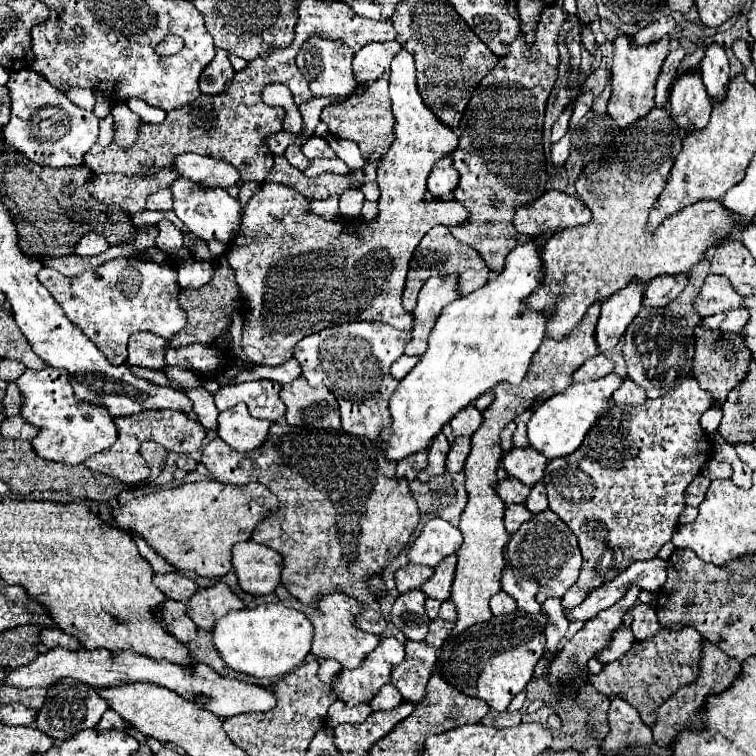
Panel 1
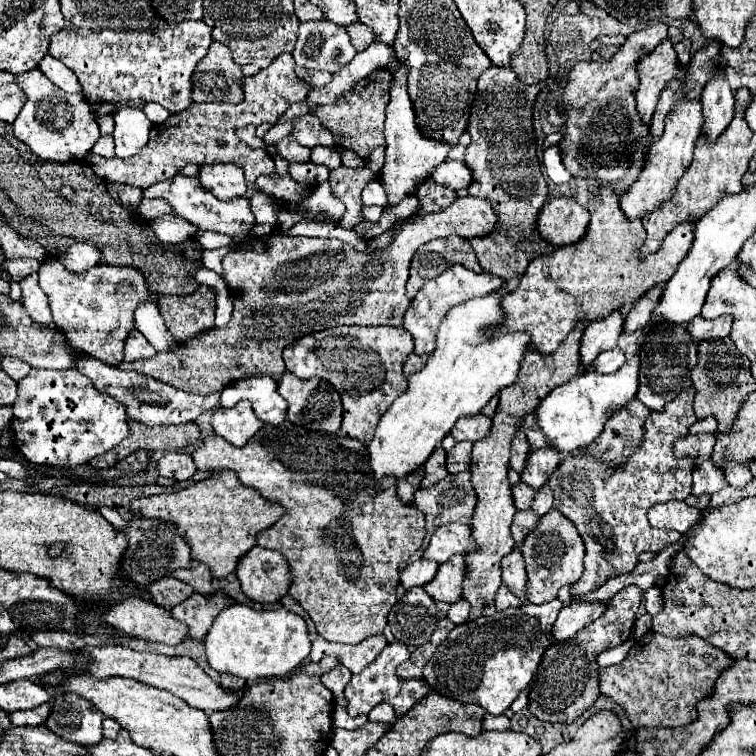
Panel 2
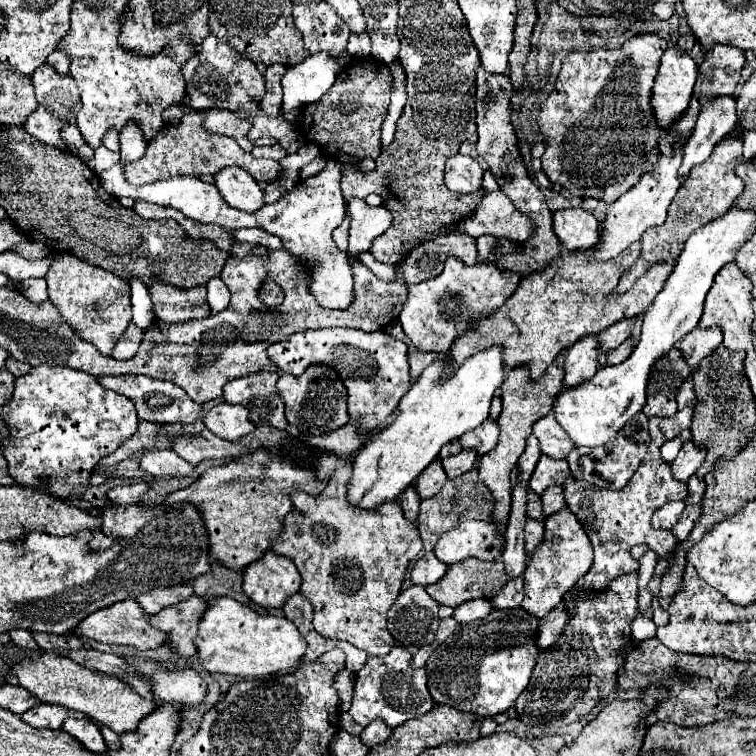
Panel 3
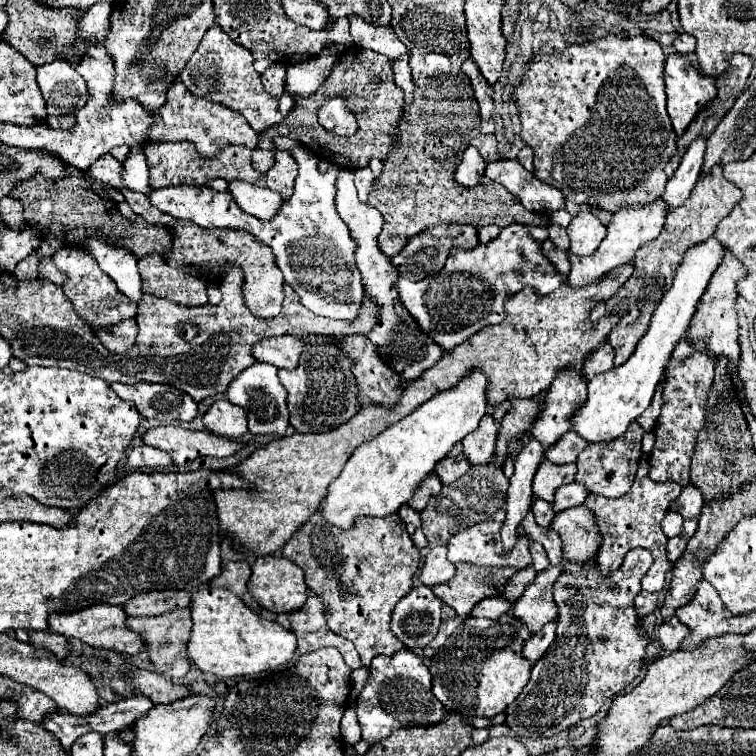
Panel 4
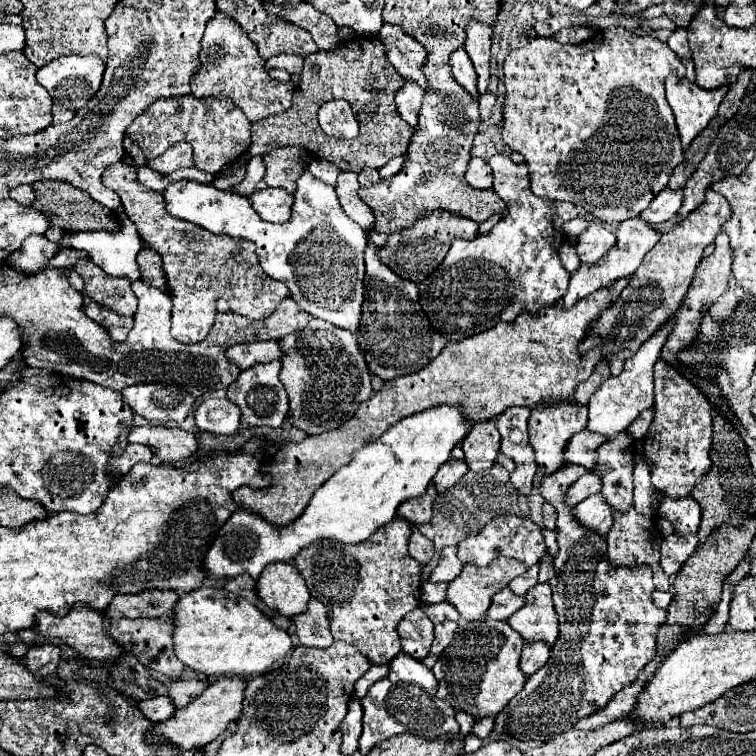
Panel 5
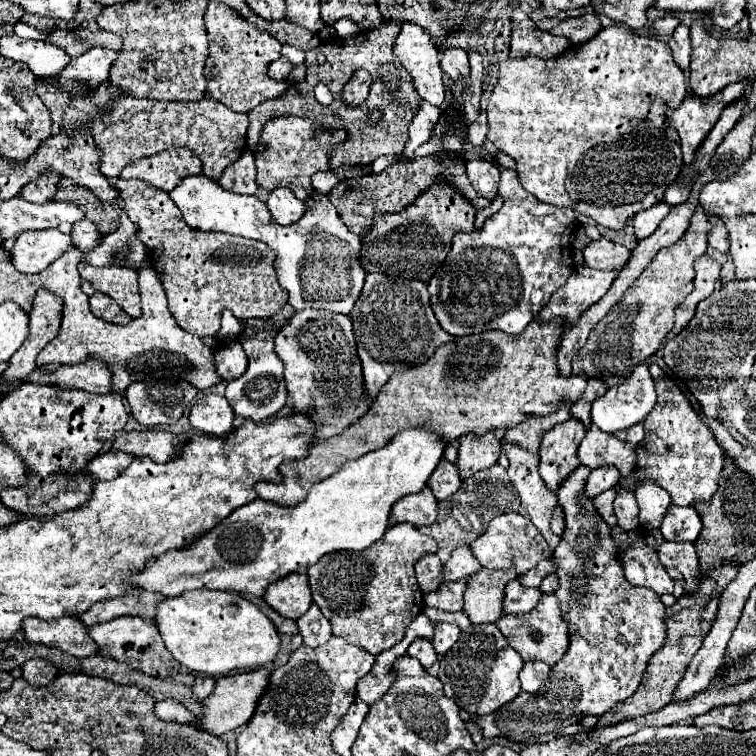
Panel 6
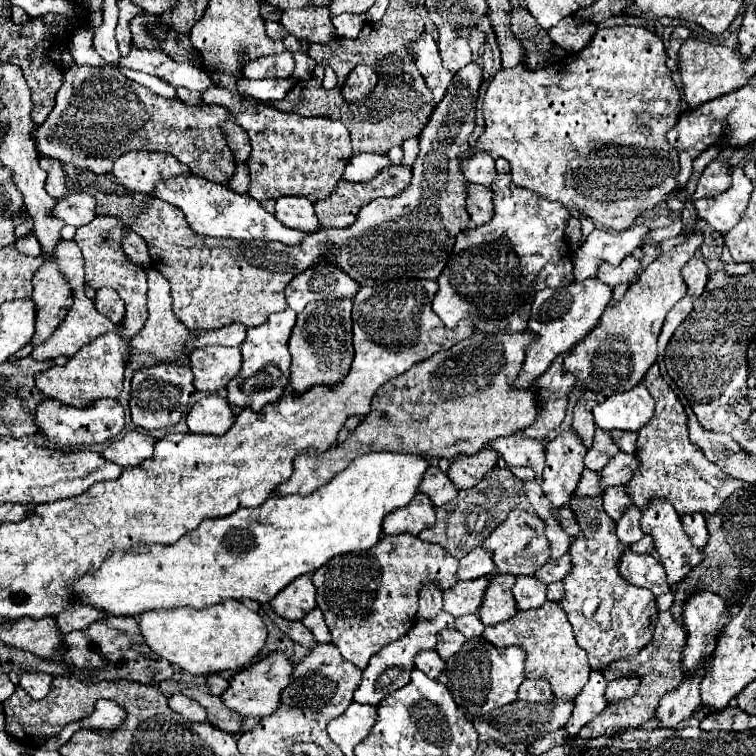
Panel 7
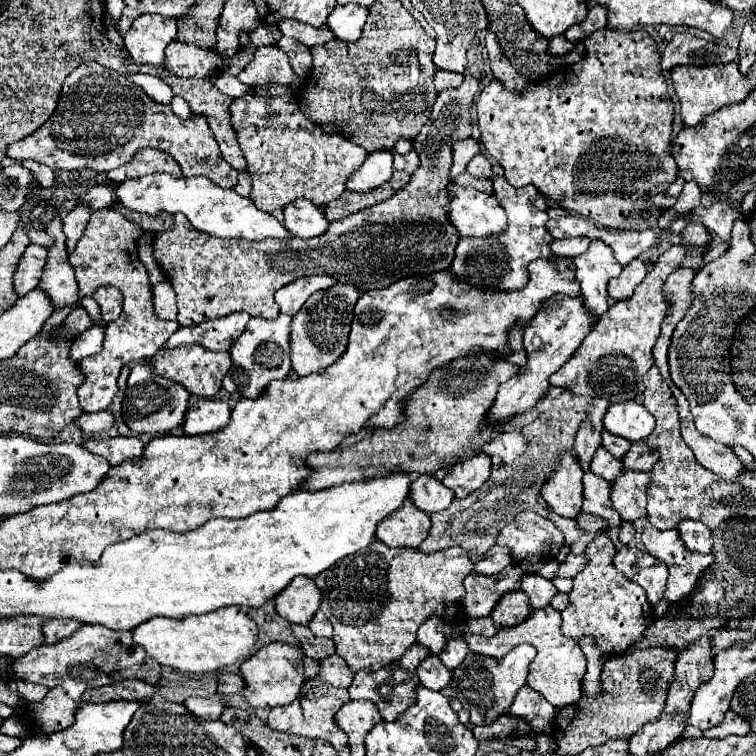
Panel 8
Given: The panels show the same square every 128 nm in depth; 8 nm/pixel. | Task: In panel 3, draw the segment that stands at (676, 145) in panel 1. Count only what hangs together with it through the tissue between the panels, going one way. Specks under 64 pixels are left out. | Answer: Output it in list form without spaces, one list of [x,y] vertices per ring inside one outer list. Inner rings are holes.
[[[640,242],[632,244],[628,250],[624,250],[616,260],[608,260],[608,262],[594,262],[590,260],[590,254],[594,250],[588,250],[588,252],[564,252],[558,260],[554,260],[544,272],[534,272],[534,274],[528,274],[520,280],[516,292],[504,302],[502,308],[498,308],[494,314],[486,316],[478,328],[474,332],[466,332],[464,336],[460,336],[450,352],[446,354],[450,360],[452,360],[452,368],[456,368],[460,362],[464,362],[468,356],[472,356],[474,352],[482,352],[486,348],[492,348],[492,346],[500,346],[504,348],[504,364],[508,368],[518,368],[518,366],[526,366],[530,370],[530,376],[532,380],[538,380],[544,370],[556,360],[556,356],[570,348],[574,342],[578,342],[580,338],[584,338],[586,334],[590,336],[596,336],[600,334],[602,330],[606,330],[608,326],[624,320],[624,318],[634,318],[634,316],[640,316],[646,312],[646,308],[650,306],[650,302],[656,298],[656,294],[662,290],[666,278],[670,276],[672,272],[672,264],[666,264],[666,262],[660,262],[656,266],[652,266],[636,284],[632,290],[628,290],[626,294],[618,296],[618,298],[610,298],[606,300],[606,296],[616,288],[622,272],[626,272],[638,258],[640,254]]]

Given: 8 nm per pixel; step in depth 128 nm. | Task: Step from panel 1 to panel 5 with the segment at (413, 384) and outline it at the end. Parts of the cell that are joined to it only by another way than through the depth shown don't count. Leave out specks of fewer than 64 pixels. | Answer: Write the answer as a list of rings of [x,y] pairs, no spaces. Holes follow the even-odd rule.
[[[448,404],[400,420],[376,442],[356,450],[352,462],[342,466],[314,492],[298,520],[286,526],[274,526],[252,510],[236,510],[218,530],[210,552],[206,552],[202,570],[212,580],[232,580],[244,572],[258,580],[264,566],[292,562],[300,550],[308,548],[312,542],[336,540],[344,544],[362,544],[378,532],[378,528],[394,520],[396,508],[402,502],[420,496],[428,488],[438,468],[450,458],[452,448],[466,436],[470,426],[472,424],[462,416],[460,408]]]

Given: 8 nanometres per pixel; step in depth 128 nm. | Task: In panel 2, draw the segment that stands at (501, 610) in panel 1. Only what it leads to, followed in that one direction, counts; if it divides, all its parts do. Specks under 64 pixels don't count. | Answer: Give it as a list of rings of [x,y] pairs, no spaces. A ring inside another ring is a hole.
[[[502,584],[494,596],[494,604],[496,604],[496,610],[506,610],[510,606],[520,606],[522,600],[516,594],[512,594],[508,586]]]

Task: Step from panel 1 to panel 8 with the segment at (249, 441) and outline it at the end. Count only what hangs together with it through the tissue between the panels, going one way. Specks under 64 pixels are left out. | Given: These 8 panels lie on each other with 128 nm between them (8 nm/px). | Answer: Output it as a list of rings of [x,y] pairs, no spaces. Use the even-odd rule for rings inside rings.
[[[200,398],[198,402],[190,404],[184,416],[182,430],[184,434],[208,434],[224,428],[230,422],[230,408],[222,400],[206,400]]]

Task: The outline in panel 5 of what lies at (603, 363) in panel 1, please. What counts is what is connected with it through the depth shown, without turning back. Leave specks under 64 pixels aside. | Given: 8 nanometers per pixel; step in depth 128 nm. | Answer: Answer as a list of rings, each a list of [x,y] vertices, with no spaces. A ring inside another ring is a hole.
[[[708,190],[706,200],[690,212],[674,232],[668,232],[660,236],[658,244],[644,256],[640,268],[636,270],[630,284],[622,290],[620,298],[602,312],[598,322],[592,330],[592,342],[586,346],[586,342],[580,344],[580,354],[586,354],[588,350],[602,348],[602,358],[608,362],[612,376],[618,376],[622,372],[622,366],[628,358],[632,358],[638,348],[654,334],[662,324],[668,324],[672,314],[680,308],[684,294],[688,292],[692,284],[694,270],[698,262],[702,260],[702,252],[708,244],[714,242],[716,234],[720,232],[722,224],[730,218],[730,206],[726,198],[722,198],[718,192]]]

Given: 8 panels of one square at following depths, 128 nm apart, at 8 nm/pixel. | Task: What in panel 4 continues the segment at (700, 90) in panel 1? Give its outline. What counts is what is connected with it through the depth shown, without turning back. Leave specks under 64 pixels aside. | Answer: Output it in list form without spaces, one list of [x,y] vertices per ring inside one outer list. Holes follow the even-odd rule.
[[[660,198],[654,200],[652,204],[644,206],[644,208],[624,208],[624,210],[618,210],[616,214],[612,214],[612,222],[608,226],[608,234],[602,240],[600,248],[590,258],[570,256],[572,270],[568,274],[568,284],[572,288],[582,288],[586,284],[592,284],[594,280],[600,280],[602,276],[606,276],[614,268],[634,262],[636,250],[642,244],[648,244],[650,240],[658,238],[658,234],[664,228],[664,218],[666,218],[666,210],[664,210],[664,204],[662,204]],[[550,224],[548,232],[550,232],[550,240],[552,240],[554,244],[558,244],[558,248],[568,250],[568,242],[564,240],[564,228],[560,228],[560,226],[556,226],[556,224]]]

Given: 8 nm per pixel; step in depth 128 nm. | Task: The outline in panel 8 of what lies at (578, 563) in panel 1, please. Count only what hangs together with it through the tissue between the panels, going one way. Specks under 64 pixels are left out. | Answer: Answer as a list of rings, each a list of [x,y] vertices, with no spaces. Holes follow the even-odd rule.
[[[622,472],[612,486],[614,510],[622,520],[634,522],[646,516],[646,488],[650,486],[650,472]],[[552,606],[534,610],[528,620],[514,628],[502,628],[498,630],[492,638],[478,636],[478,634],[462,634],[470,652],[472,654],[482,654],[490,658],[502,658],[506,656],[514,646],[518,644],[532,644],[536,648],[536,658],[530,664],[530,674],[528,674],[528,686],[540,692],[552,706],[568,706],[576,704],[578,698],[582,696],[582,678],[586,672],[586,658],[574,638],[566,638],[560,630],[562,618],[560,612],[554,610]]]

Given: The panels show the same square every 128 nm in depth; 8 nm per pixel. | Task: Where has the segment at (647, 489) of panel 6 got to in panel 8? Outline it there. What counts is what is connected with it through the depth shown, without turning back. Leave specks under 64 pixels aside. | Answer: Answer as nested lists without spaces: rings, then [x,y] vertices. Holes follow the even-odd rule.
[[[676,528],[664,530],[664,532],[662,530],[652,530],[648,534],[642,534],[642,544],[646,546],[646,550],[652,556],[656,556],[658,560],[662,560],[668,566],[670,576],[668,576],[668,586],[666,586],[666,592],[664,592],[664,600],[668,600],[668,604],[674,606],[674,608],[686,606],[688,604],[688,596],[698,586],[700,576],[714,562],[714,554],[694,554],[694,552],[688,552],[686,546],[680,542],[680,536],[678,536]]]

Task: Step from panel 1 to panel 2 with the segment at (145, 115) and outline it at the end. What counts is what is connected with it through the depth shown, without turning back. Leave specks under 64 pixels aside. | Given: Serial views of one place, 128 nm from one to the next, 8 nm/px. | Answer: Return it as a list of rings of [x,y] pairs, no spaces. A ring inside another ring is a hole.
[[[146,104],[146,106],[144,106],[144,114],[146,114],[154,124],[162,124],[162,122],[170,116],[170,112],[166,112],[166,108],[162,108],[160,104]]]

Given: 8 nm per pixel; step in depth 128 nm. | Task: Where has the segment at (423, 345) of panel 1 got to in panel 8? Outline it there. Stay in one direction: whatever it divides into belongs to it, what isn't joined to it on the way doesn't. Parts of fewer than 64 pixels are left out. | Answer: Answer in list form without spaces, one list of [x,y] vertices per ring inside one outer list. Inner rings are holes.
[[[494,176],[494,196],[502,204],[508,214],[508,230],[500,238],[464,238],[456,246],[456,256],[452,268],[466,276],[474,286],[482,288],[500,288],[500,290],[520,290],[528,282],[526,266],[538,258],[554,258],[550,252],[552,236],[546,232],[544,224],[548,220],[546,214],[546,198],[530,184],[522,188],[514,188],[506,182],[504,176]]]

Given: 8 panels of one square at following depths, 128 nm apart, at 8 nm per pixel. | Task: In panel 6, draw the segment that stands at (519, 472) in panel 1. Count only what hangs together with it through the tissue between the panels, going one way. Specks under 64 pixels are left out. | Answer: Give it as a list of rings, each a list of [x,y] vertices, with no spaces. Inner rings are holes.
[[[578,466],[574,474],[570,474],[568,480],[556,492],[558,504],[564,508],[566,532],[562,534],[562,540],[552,554],[552,560],[556,562],[558,568],[556,574],[560,578],[560,588],[556,590],[556,596],[560,600],[562,618],[566,620],[570,630],[570,648],[566,656],[550,670],[548,682],[538,692],[534,694],[520,692],[512,702],[504,704],[496,712],[486,716],[476,716],[476,726],[482,730],[484,738],[504,736],[518,744],[548,742],[556,736],[556,732],[560,732],[570,724],[576,724],[576,720],[584,714],[602,716],[614,704],[630,698],[636,692],[650,656],[662,646],[666,638],[664,604],[660,602],[660,596],[650,588],[632,586],[624,578],[622,562],[618,560],[618,548],[614,546],[612,540],[612,528],[598,516],[594,500],[584,494],[588,474],[590,468]]]

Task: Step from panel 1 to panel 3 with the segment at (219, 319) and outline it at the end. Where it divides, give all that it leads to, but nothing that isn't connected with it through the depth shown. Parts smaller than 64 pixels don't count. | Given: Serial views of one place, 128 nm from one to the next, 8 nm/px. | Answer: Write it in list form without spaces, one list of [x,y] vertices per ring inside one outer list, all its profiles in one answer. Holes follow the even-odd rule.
[[[152,280],[148,292],[154,304],[154,314],[164,322],[204,318],[210,314],[206,286],[176,288],[162,280]]]

